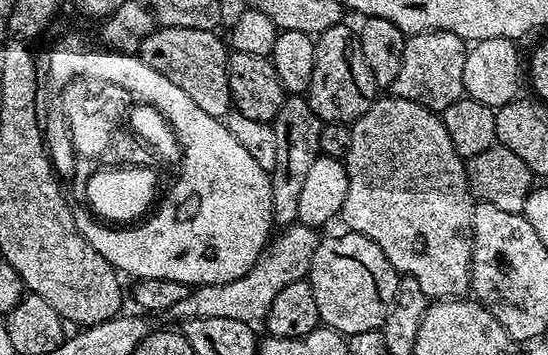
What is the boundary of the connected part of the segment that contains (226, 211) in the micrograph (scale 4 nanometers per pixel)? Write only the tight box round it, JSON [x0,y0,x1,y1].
[71,48,273,284]

